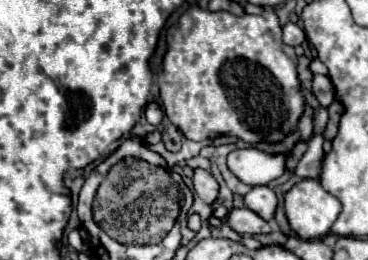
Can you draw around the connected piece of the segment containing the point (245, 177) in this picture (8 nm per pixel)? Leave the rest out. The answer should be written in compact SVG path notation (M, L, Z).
M256 147L234 149L228 155L228 169L246 185L268 185L286 169L284 155L266 155Z

